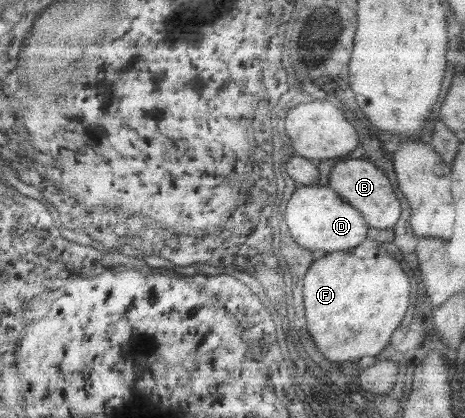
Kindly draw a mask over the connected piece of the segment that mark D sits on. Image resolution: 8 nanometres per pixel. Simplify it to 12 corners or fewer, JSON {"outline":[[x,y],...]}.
{"outline":[[300,185],[284,205],[308,251],[356,247],[368,226],[328,187]]}

